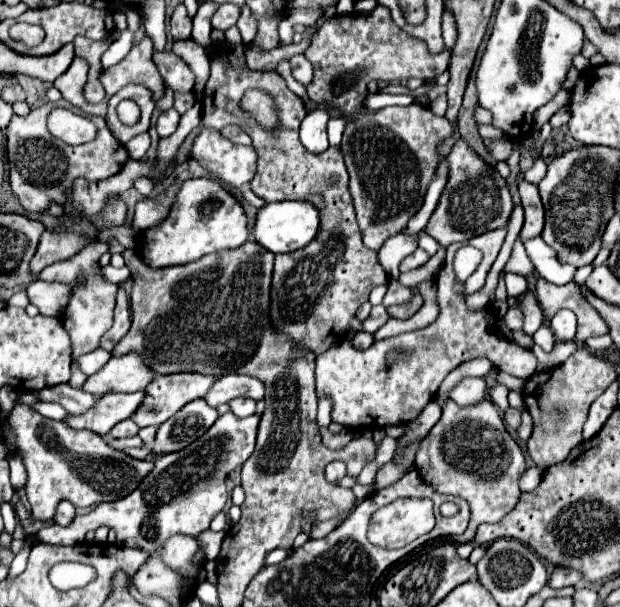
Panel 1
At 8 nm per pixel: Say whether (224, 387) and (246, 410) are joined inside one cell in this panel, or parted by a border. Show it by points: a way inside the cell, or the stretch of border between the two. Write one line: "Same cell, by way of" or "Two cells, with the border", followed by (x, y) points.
Two cells, with the border (228, 403), (231, 400), (240, 397), (250, 398), (257, 401)

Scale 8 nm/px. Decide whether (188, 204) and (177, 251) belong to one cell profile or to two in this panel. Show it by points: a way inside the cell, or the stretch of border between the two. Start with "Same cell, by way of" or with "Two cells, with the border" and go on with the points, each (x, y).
Same cell, by way of (185, 213)

